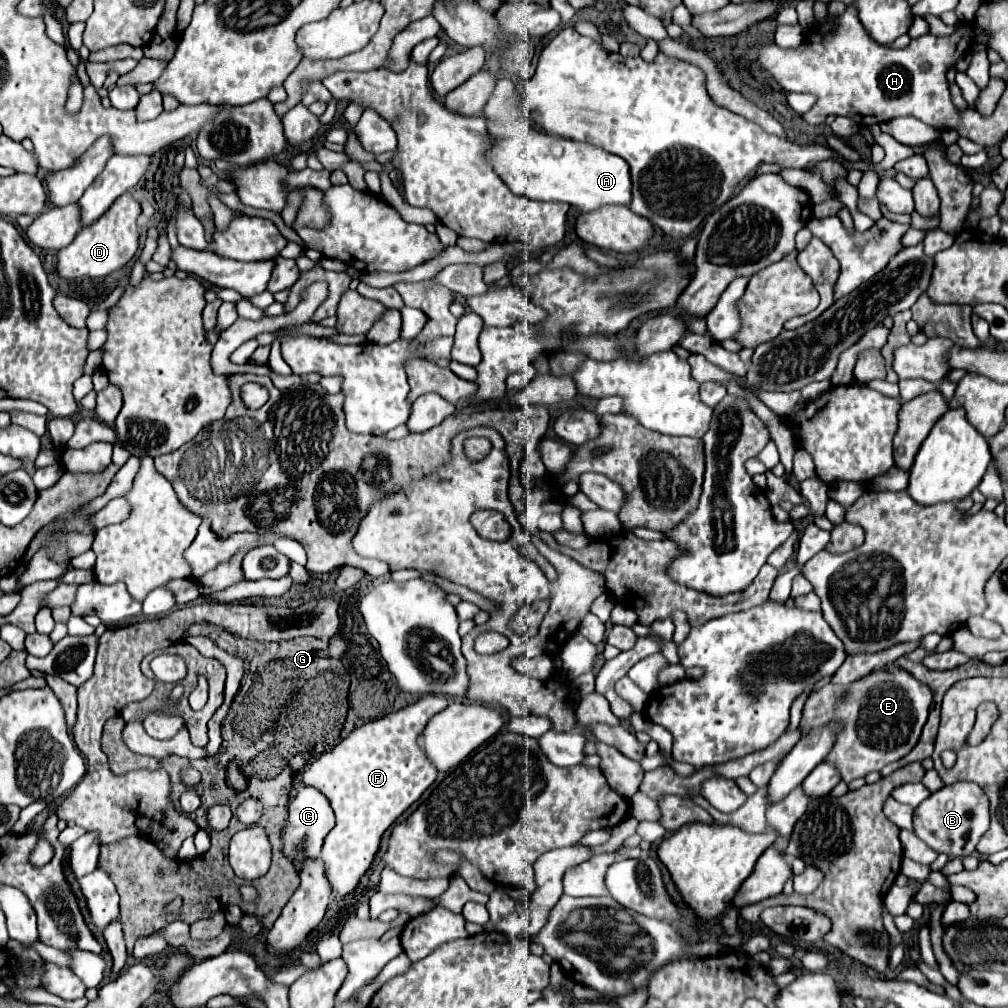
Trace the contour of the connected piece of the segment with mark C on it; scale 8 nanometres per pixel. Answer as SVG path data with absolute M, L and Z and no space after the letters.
M302 787L298 789L296 797L288 803L288 817L286 817L286 827L282 831L282 855L288 857L296 869L302 869L302 863L306 859L314 859L320 857L320 849L322 849L322 841L326 837L326 833L334 827L334 813L330 809L330 803L326 801L326 797L322 797L322 793L318 793L316 789L310 787Z

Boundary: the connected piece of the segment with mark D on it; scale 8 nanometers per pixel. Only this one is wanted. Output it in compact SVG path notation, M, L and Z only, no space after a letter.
M124 193L118 201L104 213L90 229L82 229L76 239L58 251L56 273L60 279L82 279L82 277L106 277L112 271L122 269L138 249L138 225L136 219L140 215L140 203L130 195Z

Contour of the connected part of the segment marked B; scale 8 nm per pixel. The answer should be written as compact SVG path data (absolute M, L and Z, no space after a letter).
M954 783L944 785L940 791L932 793L922 801L912 815L914 833L936 853L946 853L948 857L966 857L976 851L976 843L990 827L990 801L980 785L974 783Z

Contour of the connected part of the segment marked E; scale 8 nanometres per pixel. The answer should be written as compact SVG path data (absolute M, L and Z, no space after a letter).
M890 663L854 681L852 685L828 683L822 689L814 691L804 705L798 729L802 737L806 737L820 725L828 725L832 721L842 723L842 731L836 735L834 747L826 755L826 761L830 761L838 769L842 781L850 783L852 779L864 777L870 771L880 771L884 765L898 761L900 757L910 753L918 743L922 727L928 719L930 703L930 689L918 679L910 677L910 673L906 673L902 667Z

